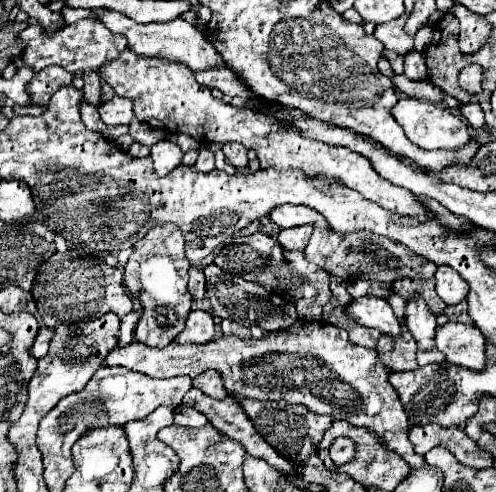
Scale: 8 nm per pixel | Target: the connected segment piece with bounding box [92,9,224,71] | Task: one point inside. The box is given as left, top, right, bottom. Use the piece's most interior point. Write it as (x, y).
(177, 40)

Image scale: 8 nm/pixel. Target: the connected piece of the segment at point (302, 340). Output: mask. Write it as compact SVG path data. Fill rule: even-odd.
M298 319L290 329L264 333L262 339L238 339L238 337L220 337L216 341L204 343L204 345L178 345L170 343L164 349L148 349L146 345L134 341L122 349L114 349L104 359L104 365L122 365L132 371L150 375L150 377L198 377L206 369L216 369L224 377L224 387L232 397L240 399L258 399L258 401L286 401L292 405L304 405L308 411L316 411L318 415L330 415L334 421L346 419L354 427L364 427L378 435L380 443L384 447L400 453L410 467L422 467L426 461L422 455L416 455L412 451L412 443L408 439L410 421L408 415L402 409L402 403L398 399L398 393L392 389L388 381L388 371L384 365L376 359L374 349L358 347L352 341L348 341L348 331L334 327L324 321L312 321L312 319Z

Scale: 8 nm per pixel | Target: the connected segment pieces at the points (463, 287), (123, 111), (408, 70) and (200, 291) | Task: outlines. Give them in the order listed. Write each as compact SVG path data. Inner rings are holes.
M440 265L436 271L436 291L446 305L456 305L468 295L468 283L464 283L452 267Z
M114 97L108 103L102 103L100 107L100 117L106 125L122 125L122 123L132 123L134 119L134 109L130 99Z
M410 51L406 57L404 57L404 75L412 81L420 81L420 79L426 79L426 65L424 65L424 57L422 53L416 53L416 51Z
M190 267L190 271L188 271L188 291L190 291L194 301L204 301L204 285L206 285L206 279L204 279L202 269Z

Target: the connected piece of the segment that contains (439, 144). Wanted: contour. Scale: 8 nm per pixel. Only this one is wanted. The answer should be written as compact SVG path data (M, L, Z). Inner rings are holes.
M402 97L392 107L392 115L402 125L406 137L414 145L418 145L420 149L426 149L426 151L436 151L436 149L452 151L452 149L460 149L460 147L464 147L472 141L468 125L462 121L462 117L446 111L446 107L442 107L438 103L418 101L418 99L412 99L412 97Z

